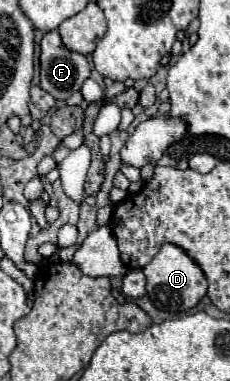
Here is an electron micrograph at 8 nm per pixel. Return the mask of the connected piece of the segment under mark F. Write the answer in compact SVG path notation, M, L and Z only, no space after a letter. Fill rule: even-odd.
M51 30L41 40L41 88L55 100L67 100L79 92L89 78L91 68L83 54L63 46L57 30Z

